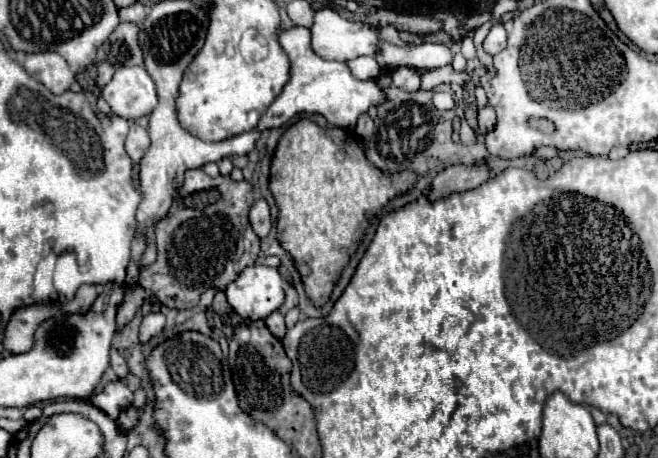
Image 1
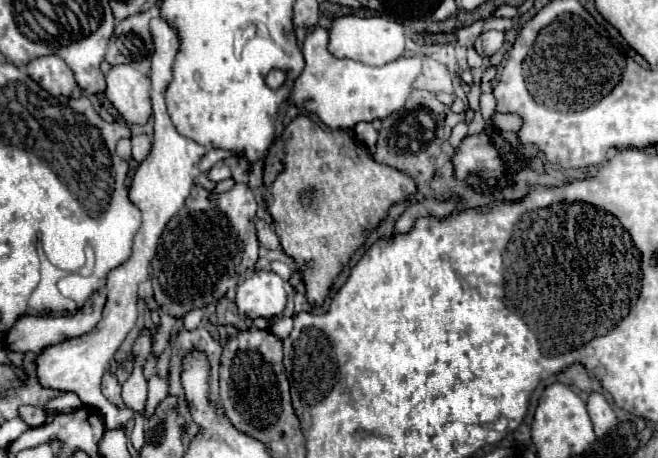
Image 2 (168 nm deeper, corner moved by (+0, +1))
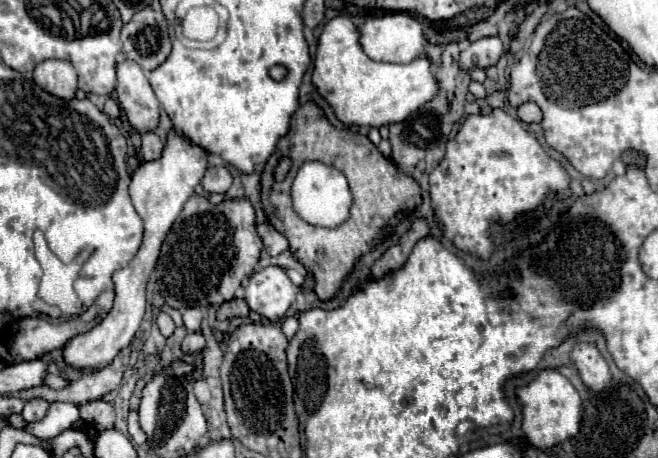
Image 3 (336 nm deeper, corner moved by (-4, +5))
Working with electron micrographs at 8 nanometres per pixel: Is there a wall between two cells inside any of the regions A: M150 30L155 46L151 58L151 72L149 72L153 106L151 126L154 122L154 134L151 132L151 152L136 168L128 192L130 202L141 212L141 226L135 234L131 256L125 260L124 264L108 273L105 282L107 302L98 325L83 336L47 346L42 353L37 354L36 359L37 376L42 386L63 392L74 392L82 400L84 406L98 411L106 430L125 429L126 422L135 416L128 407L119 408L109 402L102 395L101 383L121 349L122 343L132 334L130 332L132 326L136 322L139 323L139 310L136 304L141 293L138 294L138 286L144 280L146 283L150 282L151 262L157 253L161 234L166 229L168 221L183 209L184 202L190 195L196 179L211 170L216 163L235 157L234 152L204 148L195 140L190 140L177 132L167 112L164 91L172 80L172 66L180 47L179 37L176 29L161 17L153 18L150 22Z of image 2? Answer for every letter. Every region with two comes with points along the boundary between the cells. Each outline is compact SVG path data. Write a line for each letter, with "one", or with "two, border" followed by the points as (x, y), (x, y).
A: one

